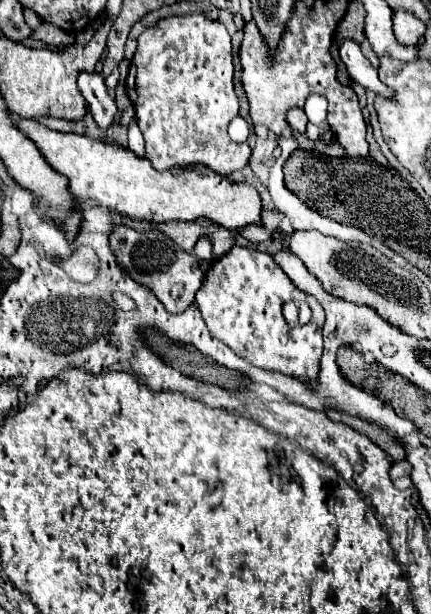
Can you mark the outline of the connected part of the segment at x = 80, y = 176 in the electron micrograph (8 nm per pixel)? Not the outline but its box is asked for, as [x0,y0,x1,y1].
[17,120,261,230]

